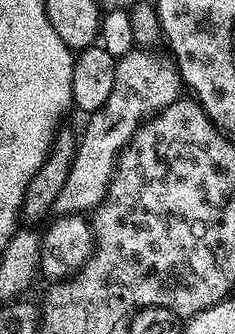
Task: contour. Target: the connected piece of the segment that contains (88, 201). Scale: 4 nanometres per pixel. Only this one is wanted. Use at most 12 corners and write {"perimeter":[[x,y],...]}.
{"perimeter":[[169,53],[116,61],[112,93],[85,119],[53,213],[102,202],[118,153],[184,83]]}

